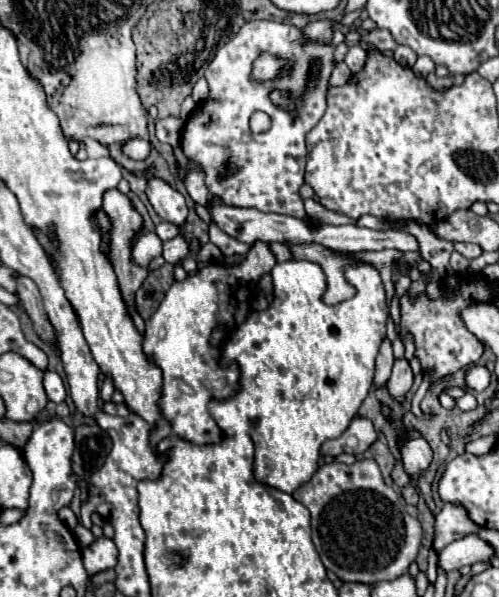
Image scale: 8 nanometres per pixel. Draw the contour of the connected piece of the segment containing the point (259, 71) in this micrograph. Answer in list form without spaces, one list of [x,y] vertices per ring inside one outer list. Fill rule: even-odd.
[[[261,54],[261,58],[257,58],[257,62],[253,64],[253,78],[257,80],[269,80],[275,78],[281,72],[281,58],[273,58],[271,54]]]

